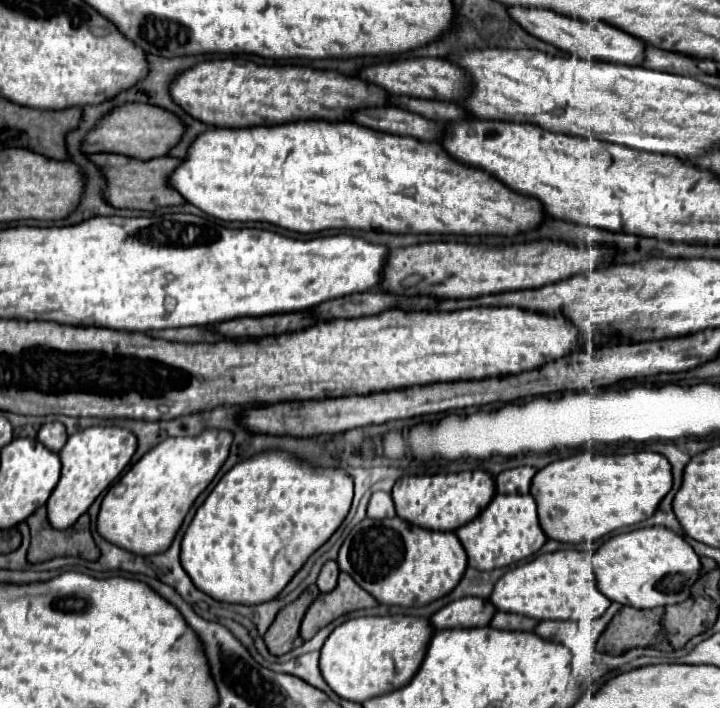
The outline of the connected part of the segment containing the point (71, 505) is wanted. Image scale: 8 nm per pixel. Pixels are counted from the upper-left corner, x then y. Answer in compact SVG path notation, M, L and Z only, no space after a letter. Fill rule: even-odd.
M92 426L72 434L66 446L58 452L62 462L62 476L46 504L50 524L58 530L70 528L90 508L90 504L122 474L122 470L130 464L136 446L138 440L134 432L120 426Z

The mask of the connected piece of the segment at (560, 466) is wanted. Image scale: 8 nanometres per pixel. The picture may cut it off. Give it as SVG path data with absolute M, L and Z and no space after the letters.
M586 450L550 462L534 476L530 494L538 504L544 534L558 542L594 542L604 534L650 518L672 488L670 462L656 452L599 454Z

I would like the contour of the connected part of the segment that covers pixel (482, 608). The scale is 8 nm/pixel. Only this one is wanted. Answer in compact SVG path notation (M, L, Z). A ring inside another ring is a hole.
M460 598L446 604L442 610L430 616L430 622L436 630L442 628L474 628L488 626L490 618L496 610L492 610L492 602L484 598Z

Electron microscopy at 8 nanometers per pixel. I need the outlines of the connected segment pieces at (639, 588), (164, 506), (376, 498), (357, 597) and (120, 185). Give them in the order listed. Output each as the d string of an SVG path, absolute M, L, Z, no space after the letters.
M664 526L638 528L612 536L594 552L592 566L598 590L608 600L640 610L684 602L700 574L700 558L694 554L692 546Z
M206 428L192 438L170 436L148 450L104 496L98 514L100 536L142 556L166 552L190 506L228 458L232 440L230 430Z
M374 492L368 502L368 518L392 518L396 514L390 492Z
M340 572L338 578L338 586L332 592L320 594L310 608L304 614L304 620L300 624L300 636L304 640L310 640L322 626L330 624L334 618L346 614L346 612L354 612L356 608L372 608L376 606L376 598L372 600L372 596L362 590L360 586L356 586L356 582L350 578L350 574Z
M92 154L88 160L96 162L96 166L102 170L104 178L108 180L108 188L104 190L104 200L114 208L130 208L130 210L152 212L156 208L184 204L184 198L178 196L166 184L168 174L180 164L180 160L176 160L176 158L162 156L162 158L152 158L152 160L144 162L144 160L122 156L122 154Z

